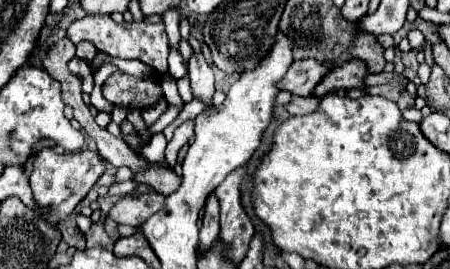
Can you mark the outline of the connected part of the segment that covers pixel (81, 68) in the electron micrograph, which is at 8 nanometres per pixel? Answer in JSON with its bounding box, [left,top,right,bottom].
[68,57,94,93]

